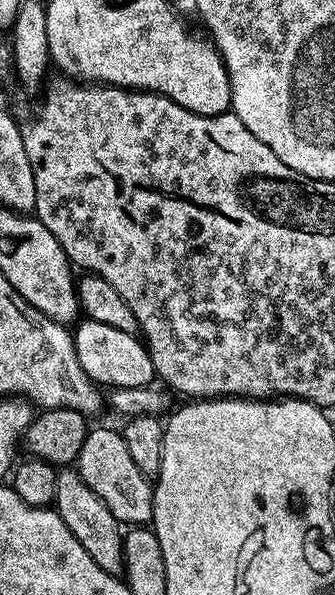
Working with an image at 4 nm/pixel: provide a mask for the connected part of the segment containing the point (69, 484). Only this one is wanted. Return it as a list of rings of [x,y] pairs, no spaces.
[[[64,467],[57,472],[54,495],[56,514],[62,523],[66,523],[66,527],[70,527],[70,535],[86,547],[86,555],[90,555],[90,559],[94,559],[94,563],[98,563],[98,567],[102,567],[102,571],[111,577],[120,577],[124,572],[124,536],[121,522],[117,521],[110,507],[106,507],[106,503],[102,503],[90,487],[86,487],[82,475],[72,467]]]

